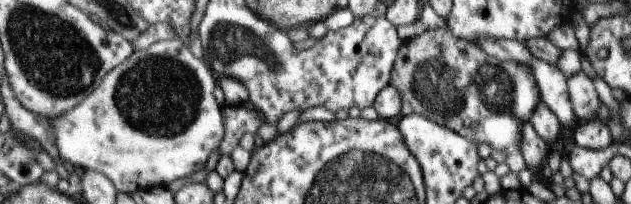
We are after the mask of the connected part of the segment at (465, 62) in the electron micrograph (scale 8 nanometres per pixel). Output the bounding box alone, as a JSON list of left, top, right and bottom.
[391,28,539,173]

